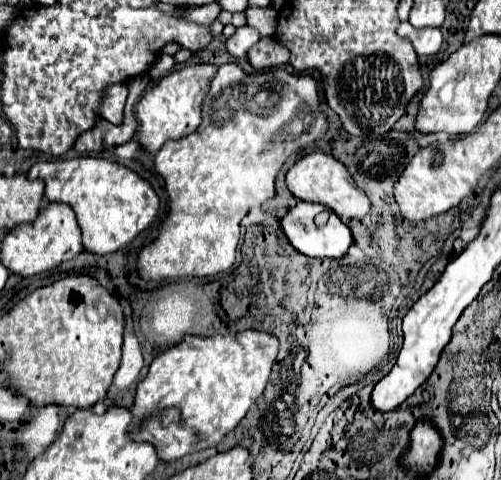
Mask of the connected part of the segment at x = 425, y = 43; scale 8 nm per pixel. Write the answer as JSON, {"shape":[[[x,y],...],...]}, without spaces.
{"shape":[[[404,21],[404,23],[398,25],[396,33],[400,37],[410,39],[412,45],[416,47],[418,55],[436,55],[440,51],[440,47],[442,47],[442,31],[438,27],[416,29],[408,21]]]}

